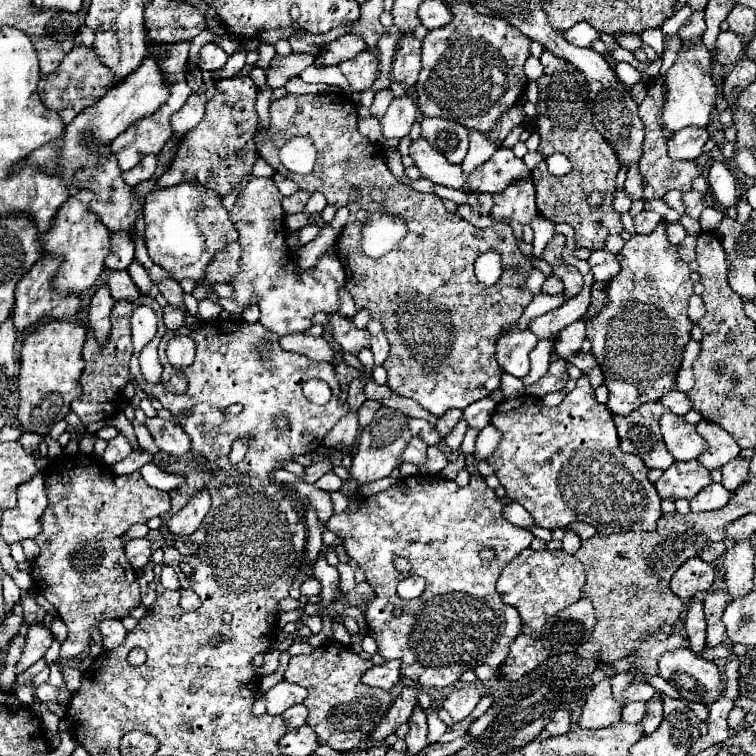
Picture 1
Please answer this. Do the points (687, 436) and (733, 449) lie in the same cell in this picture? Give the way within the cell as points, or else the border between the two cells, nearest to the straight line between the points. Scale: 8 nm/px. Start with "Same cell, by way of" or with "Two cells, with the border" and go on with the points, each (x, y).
Two cells, with the border (696, 425), (699, 435), (708, 443), (708, 449), (698, 460)

